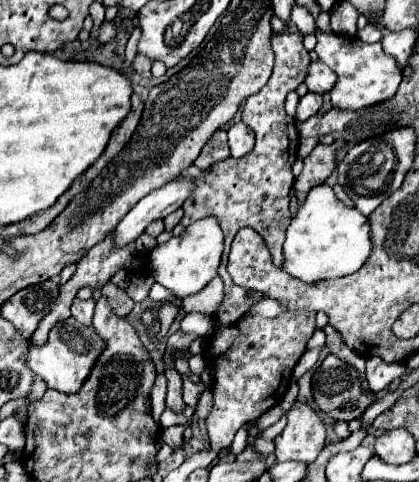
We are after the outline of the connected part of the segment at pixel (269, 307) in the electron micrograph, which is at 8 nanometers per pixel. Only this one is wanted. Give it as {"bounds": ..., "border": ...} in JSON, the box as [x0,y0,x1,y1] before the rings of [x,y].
{"bounds":[245,298,285,318],"border":[[[265,298],[252,306],[252,308],[245,314],[245,316],[249,314],[259,314],[263,317],[269,318],[275,317],[283,311],[285,311],[285,307],[279,302],[275,301],[274,299]]]}

